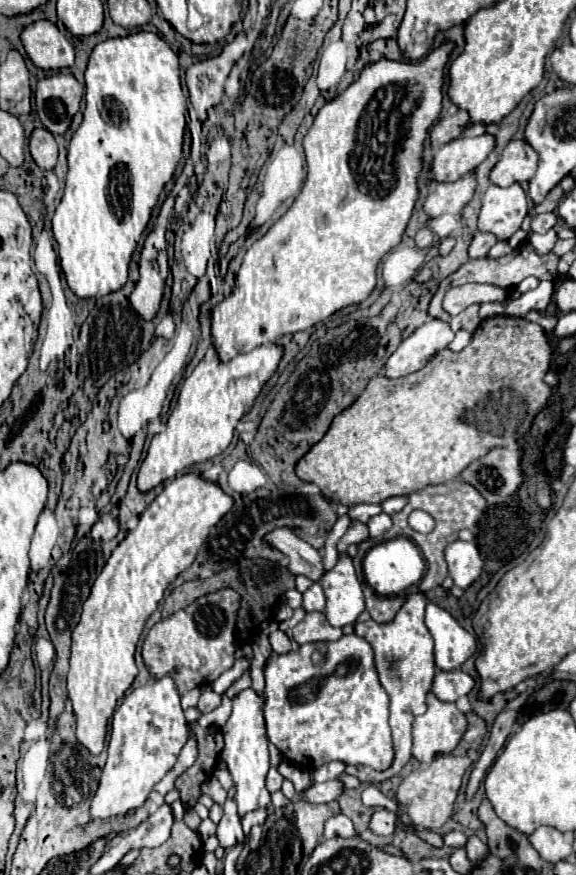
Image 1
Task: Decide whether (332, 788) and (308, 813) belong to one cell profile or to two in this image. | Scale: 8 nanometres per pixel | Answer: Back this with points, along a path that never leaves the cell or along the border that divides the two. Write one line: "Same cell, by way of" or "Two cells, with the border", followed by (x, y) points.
Two cells, with the border (300, 797), (301, 799), (304, 799), (305, 801), (314, 804), (330, 803), (333, 801), (337, 801)

